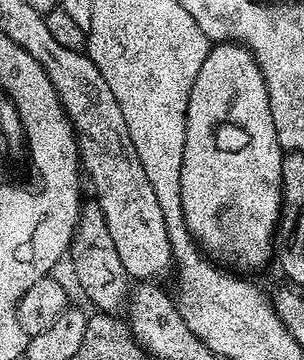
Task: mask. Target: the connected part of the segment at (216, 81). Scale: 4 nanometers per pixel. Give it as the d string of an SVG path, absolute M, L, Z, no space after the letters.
M216 43L214 46L210 48L207 52L207 56L205 57L205 65L201 65L201 73L197 73L197 77L193 81L192 92L189 93L189 101L188 101L188 113L187 113L187 132L185 133L185 157L181 161L181 209L185 215L185 225L189 229L189 233L192 238L195 239L196 244L212 260L218 261L220 264L226 265L228 268L237 267L243 271L255 271L258 267L263 267L267 262L272 262L273 256L277 251L277 232L281 227L281 212L283 209L283 156L285 152L283 146L277 141L277 129L273 129L273 113L269 109L269 93L267 92L267 86L265 85L265 77L261 73L261 69L256 65L255 59L251 56L250 51L247 50L246 47L243 46L242 43Z

